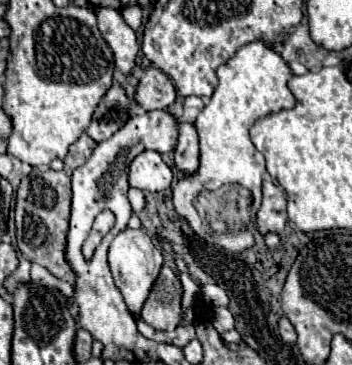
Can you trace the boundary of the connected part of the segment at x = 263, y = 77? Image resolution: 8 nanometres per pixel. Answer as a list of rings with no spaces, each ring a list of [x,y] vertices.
[[[264,42],[244,44],[230,60],[226,60],[226,64],[218,68],[220,84],[214,90],[210,104],[198,114],[194,122],[200,136],[200,166],[194,174],[184,174],[172,190],[172,202],[178,216],[182,216],[190,224],[199,239],[206,240],[211,235],[210,228],[202,226],[202,220],[192,206],[192,200],[202,190],[218,190],[222,184],[242,184],[252,192],[253,212],[258,212],[262,203],[266,161],[254,148],[248,130],[256,120],[264,116],[270,116],[284,108],[294,108],[296,98],[286,86],[290,76],[290,68],[280,58],[280,54],[264,46]]]

